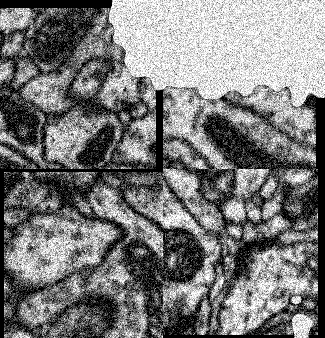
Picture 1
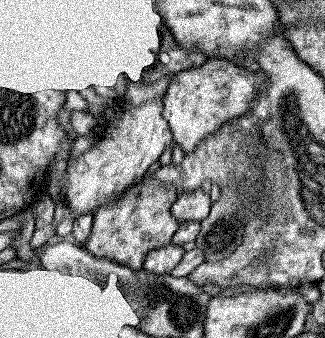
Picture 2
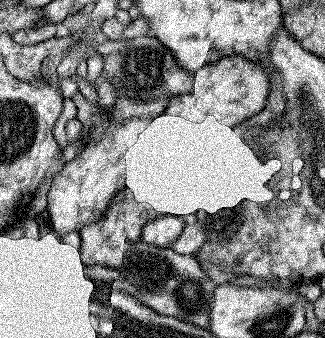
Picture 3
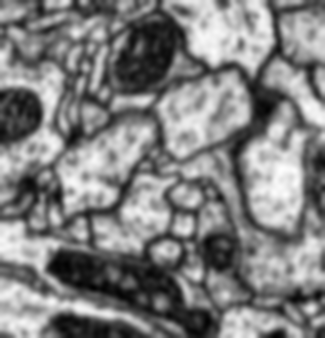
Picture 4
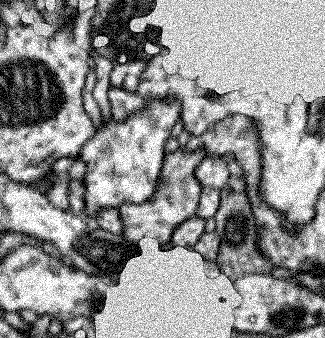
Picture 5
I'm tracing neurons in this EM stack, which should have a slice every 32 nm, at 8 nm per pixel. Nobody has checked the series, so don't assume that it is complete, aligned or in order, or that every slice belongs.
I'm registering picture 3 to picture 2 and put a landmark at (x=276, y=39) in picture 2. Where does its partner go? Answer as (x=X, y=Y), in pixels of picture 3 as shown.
(x=279, y=29)

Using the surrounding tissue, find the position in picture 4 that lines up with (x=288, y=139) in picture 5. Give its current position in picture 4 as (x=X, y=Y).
(x=258, y=171)

